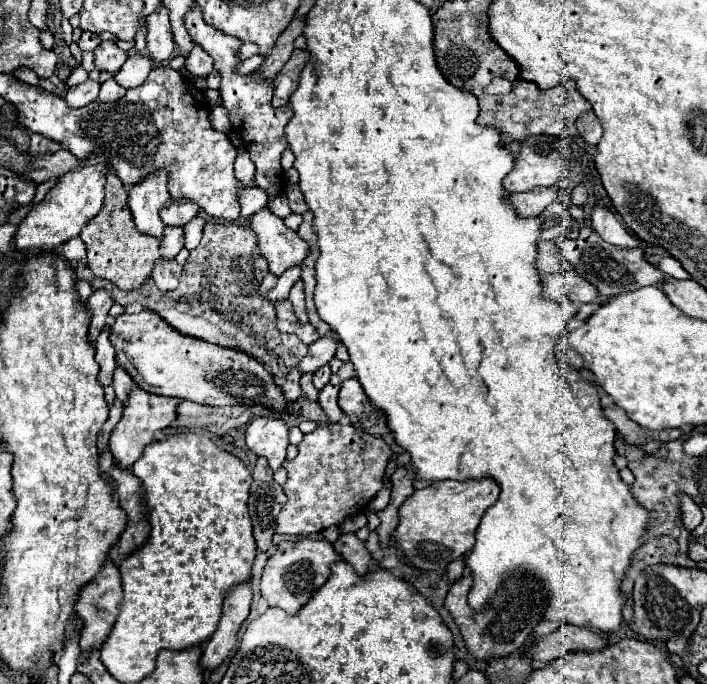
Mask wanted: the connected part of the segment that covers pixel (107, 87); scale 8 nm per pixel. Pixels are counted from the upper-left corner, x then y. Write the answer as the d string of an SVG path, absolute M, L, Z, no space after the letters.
M108 79L108 81L104 81L102 85L100 85L100 95L98 95L98 101L100 103L106 103L106 101L116 101L116 99L120 99L122 95L124 95L124 87L122 85L118 85L114 79Z

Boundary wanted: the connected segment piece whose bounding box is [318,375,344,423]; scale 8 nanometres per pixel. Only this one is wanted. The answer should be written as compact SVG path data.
M332 375L332 379L328 381L328 385L320 391L320 395L318 395L318 403L320 403L320 407L324 409L324 413L328 415L328 419L330 419L330 423L336 423L336 421L340 421L342 417L344 417L344 413L342 413L342 409L338 407L338 403L336 403L336 399L338 399L338 391L340 391L340 379L338 379L338 375Z

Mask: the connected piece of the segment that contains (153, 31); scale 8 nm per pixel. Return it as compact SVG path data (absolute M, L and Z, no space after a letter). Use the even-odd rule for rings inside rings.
M164 7L160 11L148 15L146 43L148 43L148 53L150 53L152 61L156 61L156 63L170 61L172 49L174 49L174 39L172 39L172 31L170 31L170 23L168 23L168 11L164 11Z

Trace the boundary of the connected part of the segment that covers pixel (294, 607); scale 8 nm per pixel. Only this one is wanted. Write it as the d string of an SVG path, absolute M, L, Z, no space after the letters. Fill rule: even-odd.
M302 539L302 541L282 541L276 547L276 553L268 559L262 579L260 579L260 591L262 597L268 601L270 607L280 607L290 615L296 615L304 603L312 599L312 595L328 581L332 575L330 567L332 563L342 561L342 557L334 551L334 547L326 539Z

